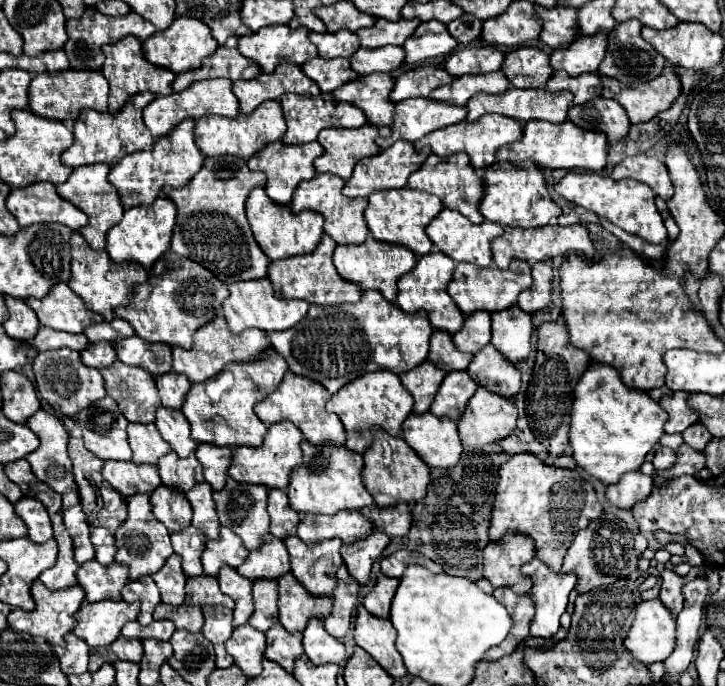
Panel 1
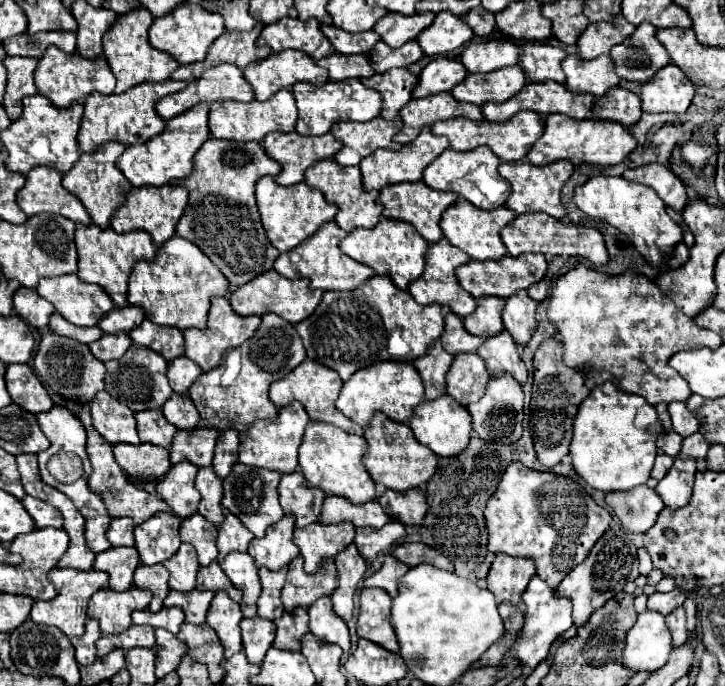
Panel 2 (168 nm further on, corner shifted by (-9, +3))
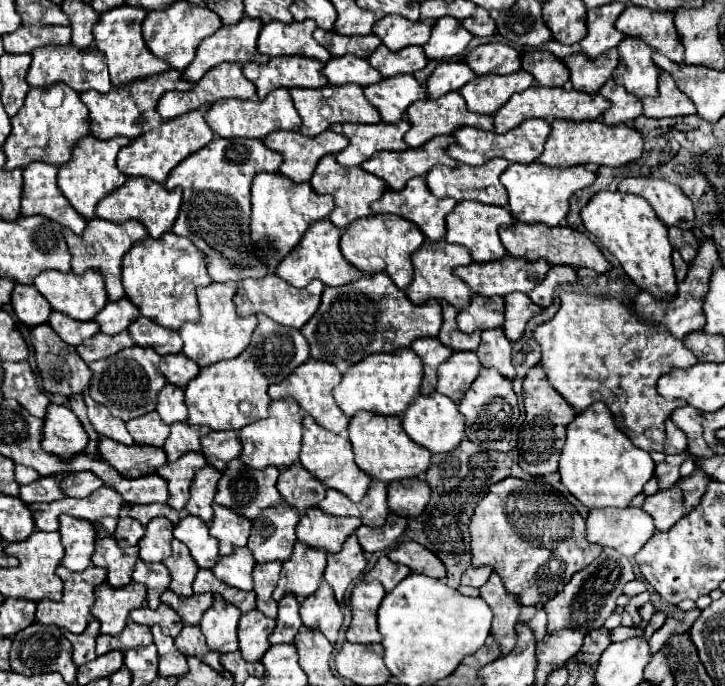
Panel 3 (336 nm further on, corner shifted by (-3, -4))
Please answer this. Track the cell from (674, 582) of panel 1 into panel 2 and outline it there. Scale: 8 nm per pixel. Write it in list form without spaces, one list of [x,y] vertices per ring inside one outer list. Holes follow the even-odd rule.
[[[673,608],[671,614],[667,614],[667,626],[675,638],[675,646],[681,646],[687,640],[687,616],[685,608]]]

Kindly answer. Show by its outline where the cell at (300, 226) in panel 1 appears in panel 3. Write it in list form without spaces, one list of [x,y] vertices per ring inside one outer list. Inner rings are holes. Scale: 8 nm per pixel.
[[[257,173],[251,185],[251,243],[259,261],[275,271],[283,257],[301,241],[303,233],[317,219],[329,217],[335,203],[329,195],[319,195],[313,191],[311,183],[295,183],[281,173]]]

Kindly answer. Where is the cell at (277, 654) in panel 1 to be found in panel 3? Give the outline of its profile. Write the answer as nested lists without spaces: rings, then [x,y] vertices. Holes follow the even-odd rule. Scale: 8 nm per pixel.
[[[287,593],[279,601],[279,615],[277,615],[277,627],[273,635],[269,637],[271,645],[279,643],[293,643],[299,627],[301,627],[301,617],[299,617],[299,601],[293,593]]]

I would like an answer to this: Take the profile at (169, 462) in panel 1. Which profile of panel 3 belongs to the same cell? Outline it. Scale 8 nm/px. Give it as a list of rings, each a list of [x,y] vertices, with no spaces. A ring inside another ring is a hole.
[[[173,423],[171,435],[167,437],[163,451],[167,453],[167,461],[177,461],[187,451],[201,451],[201,429],[189,423]]]

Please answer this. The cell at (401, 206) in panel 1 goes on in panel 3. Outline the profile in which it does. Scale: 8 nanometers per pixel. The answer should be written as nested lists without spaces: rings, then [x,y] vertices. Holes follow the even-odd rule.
[[[417,177],[401,191],[387,189],[381,199],[371,205],[371,209],[373,213],[391,213],[413,221],[429,241],[437,241],[445,237],[445,217],[455,205],[457,201],[453,199],[437,199],[429,191],[427,181]]]

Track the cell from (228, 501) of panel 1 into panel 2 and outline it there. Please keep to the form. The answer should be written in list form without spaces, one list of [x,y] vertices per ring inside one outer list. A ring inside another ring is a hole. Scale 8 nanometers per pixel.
[[[237,462],[233,466],[231,474],[223,480],[225,496],[223,496],[221,504],[231,514],[235,514],[243,522],[243,526],[255,534],[255,538],[263,538],[265,530],[283,518],[283,510],[279,506],[279,494],[277,494],[279,478],[281,478],[281,474],[275,474],[273,470],[259,470],[259,468],[243,466]]]

